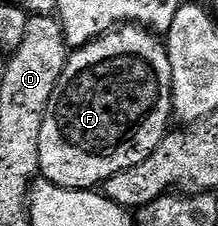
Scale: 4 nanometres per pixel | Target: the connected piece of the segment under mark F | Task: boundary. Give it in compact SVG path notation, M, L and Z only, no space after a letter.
M124 24L109 30L93 42L73 49L66 68L58 76L54 96L46 108L40 137L40 174L48 182L67 190L90 190L103 187L110 176L134 164L142 164L169 133L172 112L172 73L167 45L151 30Z

